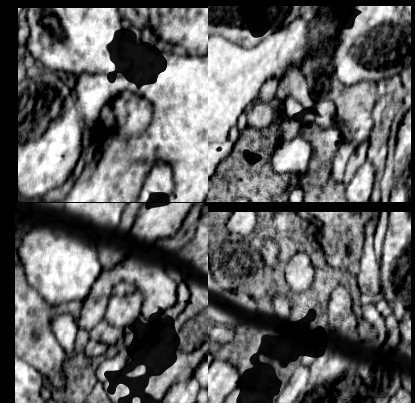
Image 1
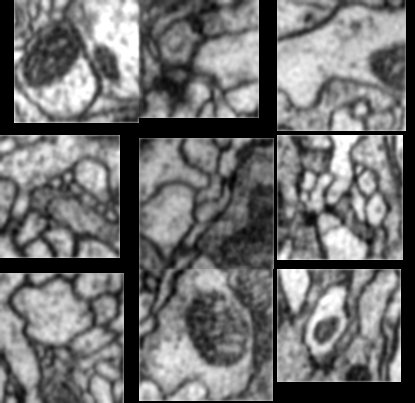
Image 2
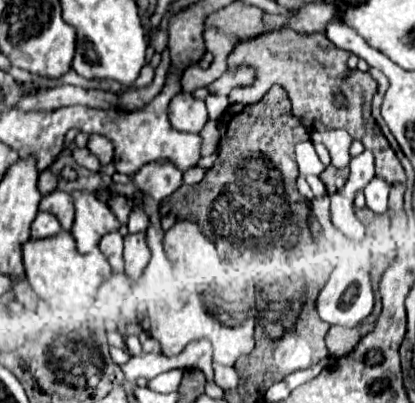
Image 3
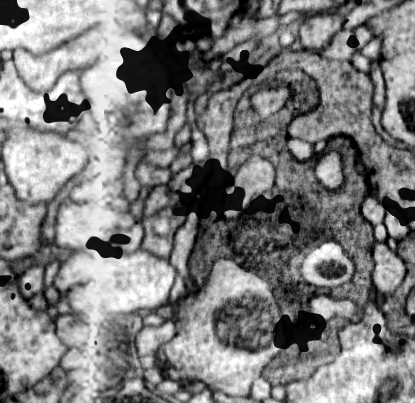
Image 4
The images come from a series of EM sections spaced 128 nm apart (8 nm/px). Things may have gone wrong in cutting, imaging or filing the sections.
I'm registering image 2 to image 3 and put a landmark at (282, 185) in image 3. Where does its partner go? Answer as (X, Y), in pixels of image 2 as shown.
(285, 212)

